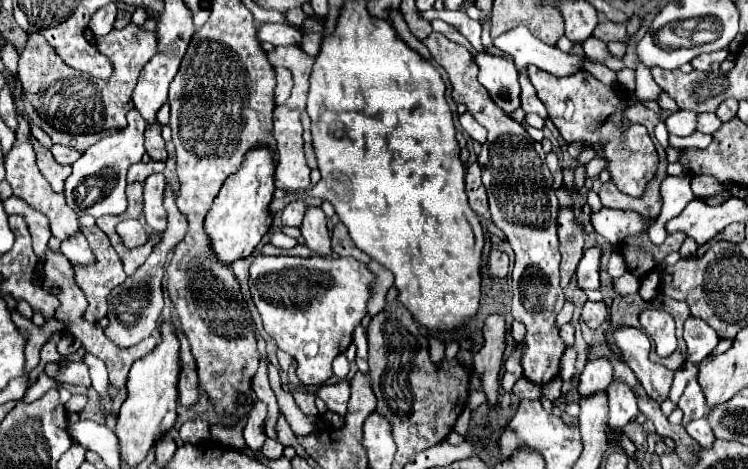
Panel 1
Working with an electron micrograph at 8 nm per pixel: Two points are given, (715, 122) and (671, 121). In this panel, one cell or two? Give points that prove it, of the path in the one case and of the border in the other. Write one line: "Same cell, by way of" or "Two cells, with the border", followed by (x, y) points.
Two cells, with the border (696, 132), (697, 119), (699, 113)

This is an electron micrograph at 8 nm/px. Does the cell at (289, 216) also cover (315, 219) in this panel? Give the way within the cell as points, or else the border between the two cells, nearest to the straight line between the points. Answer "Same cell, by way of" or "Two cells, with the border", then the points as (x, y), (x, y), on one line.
Two cells, with the border (299, 228), (301, 226), (301, 223), (303, 222), (306, 208), (308, 208), (308, 206), (321, 206)

